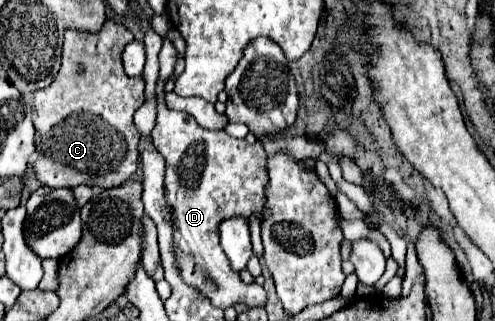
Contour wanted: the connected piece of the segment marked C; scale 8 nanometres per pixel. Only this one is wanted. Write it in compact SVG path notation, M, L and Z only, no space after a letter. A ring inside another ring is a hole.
M106 20L100 34L76 34L76 30L66 30L60 72L50 86L34 92L36 152L32 166L42 184L50 188L74 188L80 184L110 188L120 186L138 170L140 134L134 128L132 116L144 104L144 78L128 78L122 70L122 50L132 40L132 32L114 20Z

